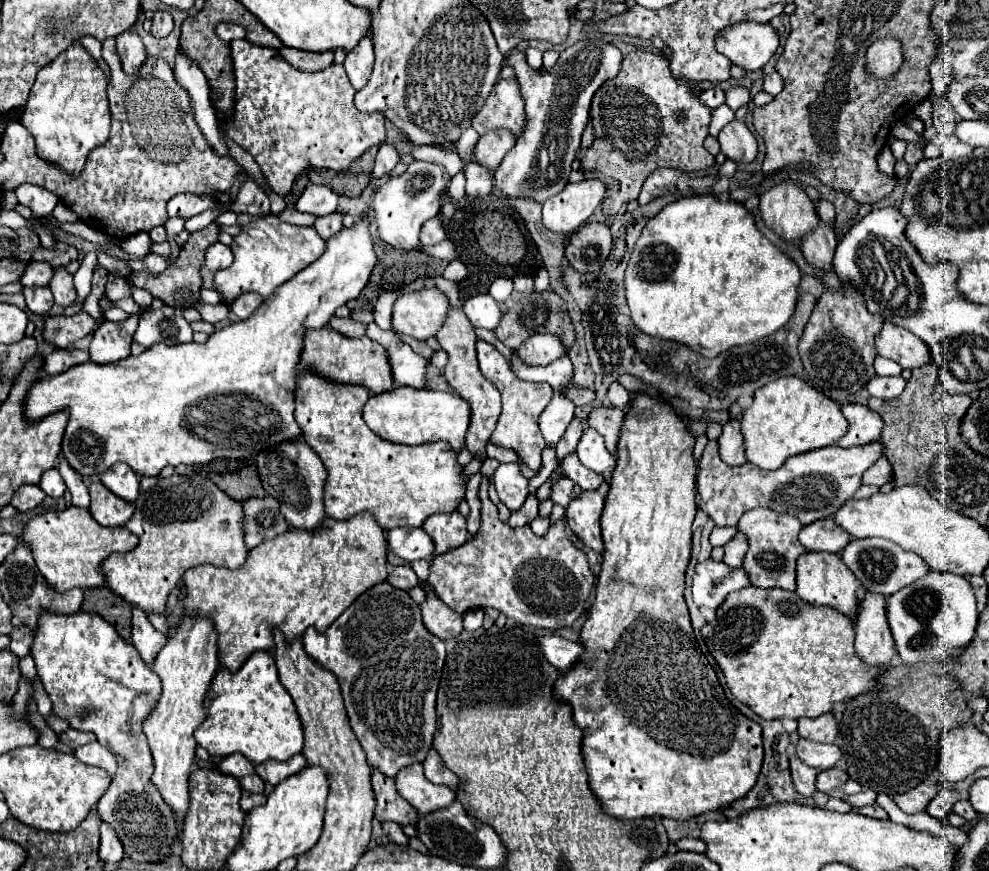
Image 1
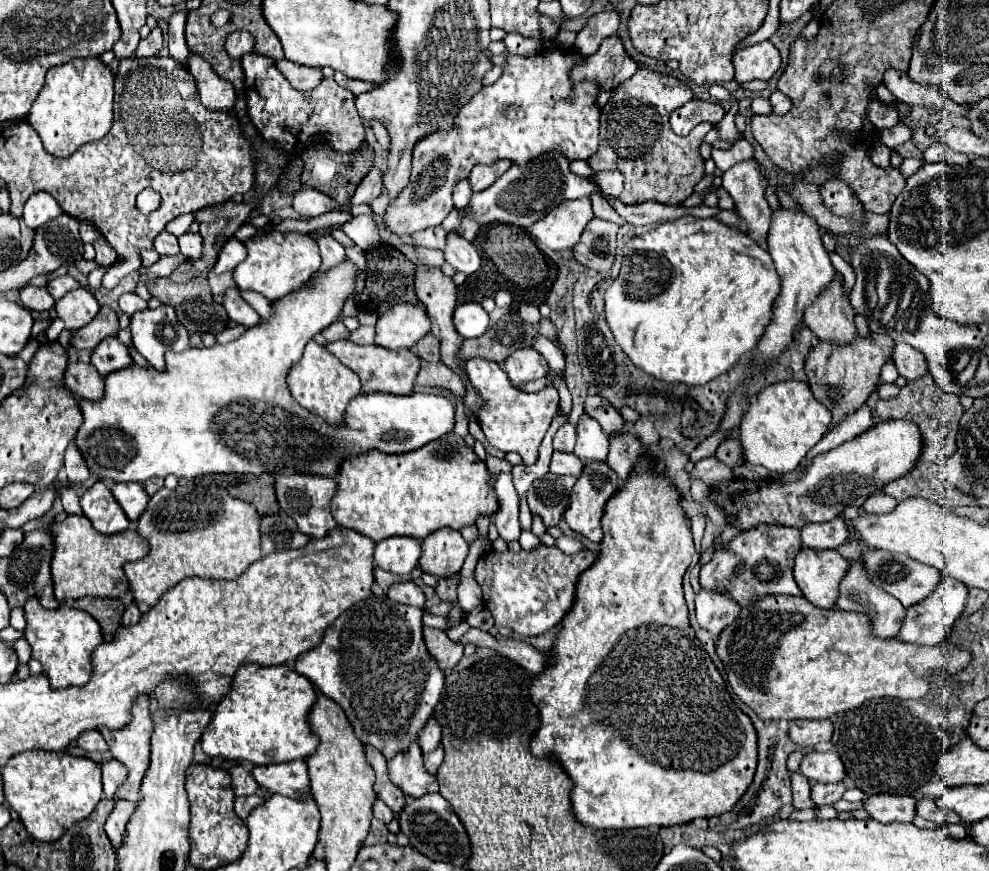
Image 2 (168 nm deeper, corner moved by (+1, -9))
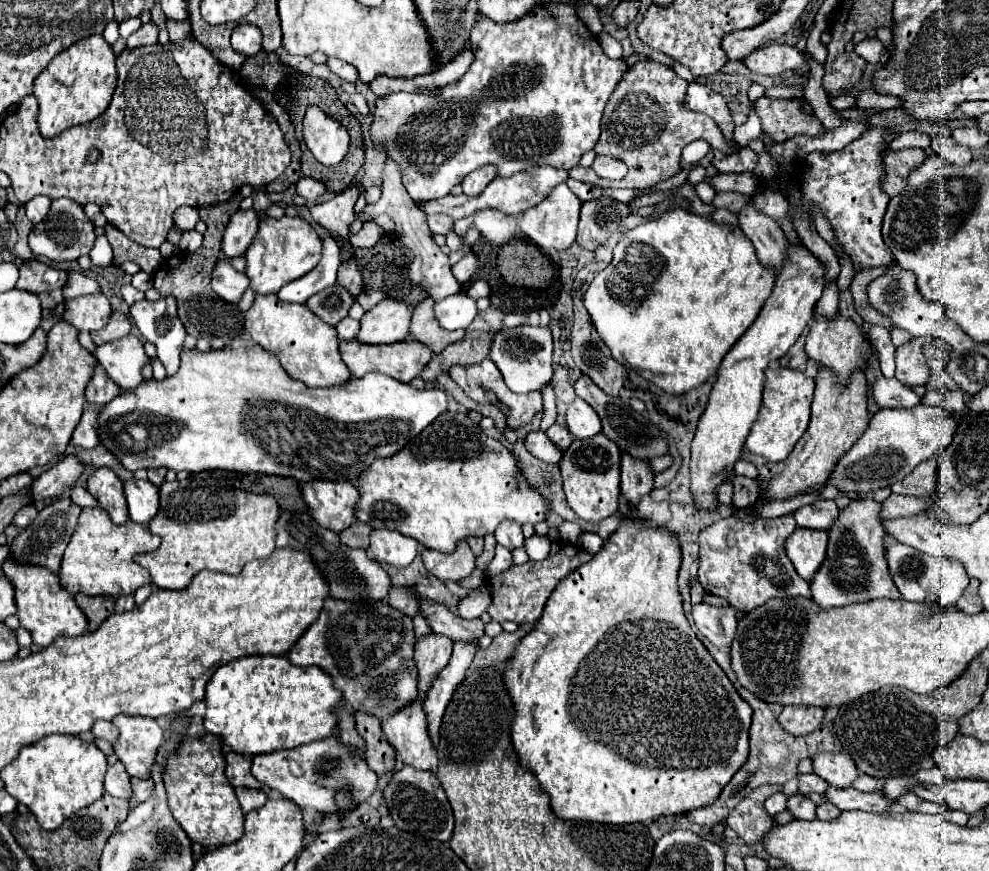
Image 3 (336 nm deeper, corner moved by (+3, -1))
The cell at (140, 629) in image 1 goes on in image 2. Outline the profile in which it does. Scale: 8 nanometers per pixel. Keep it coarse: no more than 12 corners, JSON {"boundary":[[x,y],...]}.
{"boundary":[[132,603],[126,607],[122,625],[130,627],[140,621],[140,611]]}

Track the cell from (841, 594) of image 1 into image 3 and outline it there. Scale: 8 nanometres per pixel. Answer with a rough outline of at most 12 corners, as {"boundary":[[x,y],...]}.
{"boundary":[[796,527],[786,555],[798,575],[812,579],[824,561],[828,533]]}

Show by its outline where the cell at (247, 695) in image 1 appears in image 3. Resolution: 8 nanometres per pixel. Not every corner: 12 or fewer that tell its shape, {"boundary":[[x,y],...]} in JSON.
{"boundary":[[246,655],[206,685],[208,733],[260,755],[330,737],[320,667]]}

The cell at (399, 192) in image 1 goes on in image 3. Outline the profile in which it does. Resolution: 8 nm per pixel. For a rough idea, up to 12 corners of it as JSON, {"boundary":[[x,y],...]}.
{"boundary":[[572,1],[476,13],[440,95],[376,101],[414,201],[570,171],[626,71]]}

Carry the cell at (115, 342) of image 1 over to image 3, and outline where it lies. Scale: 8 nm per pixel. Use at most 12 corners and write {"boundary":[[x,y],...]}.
{"boundary":[[138,337],[100,345],[94,355],[108,377],[130,391],[148,361]]}

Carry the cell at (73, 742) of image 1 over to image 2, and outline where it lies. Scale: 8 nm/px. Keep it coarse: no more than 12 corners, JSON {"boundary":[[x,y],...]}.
{"boundary":[[86,731],[78,737],[78,747],[86,753],[108,751],[98,731]]}

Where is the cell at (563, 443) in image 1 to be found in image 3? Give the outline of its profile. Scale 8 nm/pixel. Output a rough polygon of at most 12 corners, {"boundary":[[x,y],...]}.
{"boundary":[[554,423],[546,433],[560,451],[572,443],[566,425]]}

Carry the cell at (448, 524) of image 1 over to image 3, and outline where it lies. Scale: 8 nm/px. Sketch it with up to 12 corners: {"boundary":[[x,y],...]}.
{"boundary":[[466,541],[452,555],[424,549],[426,569],[460,583],[476,569]]}

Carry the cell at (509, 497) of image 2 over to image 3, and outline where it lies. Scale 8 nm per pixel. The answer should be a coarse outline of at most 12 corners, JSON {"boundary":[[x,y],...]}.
{"boundary":[[516,521],[496,529],[496,541],[510,551],[524,545]]}

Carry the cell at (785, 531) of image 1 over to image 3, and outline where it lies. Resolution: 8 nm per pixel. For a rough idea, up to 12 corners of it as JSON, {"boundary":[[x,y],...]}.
{"boundary":[[792,515],[700,531],[698,577],[738,619],[812,597],[784,541]]}

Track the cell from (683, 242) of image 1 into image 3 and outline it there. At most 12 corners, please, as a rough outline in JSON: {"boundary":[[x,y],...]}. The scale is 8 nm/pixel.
{"boundary":[[738,227],[622,235],[584,293],[614,361],[716,375],[774,289]]}

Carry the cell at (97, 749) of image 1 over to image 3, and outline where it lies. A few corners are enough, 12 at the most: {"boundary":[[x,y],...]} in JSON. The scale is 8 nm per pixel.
{"boundary":[[116,763],[108,767],[104,787],[120,799],[132,797],[130,777]]}

